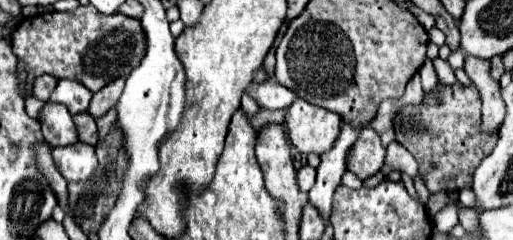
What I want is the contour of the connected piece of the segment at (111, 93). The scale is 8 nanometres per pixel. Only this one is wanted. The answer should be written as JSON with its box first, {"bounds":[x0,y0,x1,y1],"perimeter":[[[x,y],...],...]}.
{"bounds":[88,78,124,120],"perimeter":[[[118,78],[118,80],[114,80],[114,82],[110,82],[106,88],[98,90],[98,92],[92,96],[92,102],[90,102],[90,106],[88,106],[88,114],[94,116],[96,120],[98,120],[100,116],[104,116],[104,114],[118,102],[118,98],[120,98],[120,94],[122,94],[122,88],[124,88],[124,78]]]}

